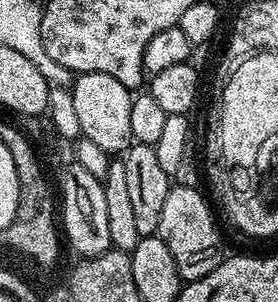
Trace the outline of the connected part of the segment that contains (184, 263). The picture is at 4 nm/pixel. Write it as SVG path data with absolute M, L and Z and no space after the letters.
M172 184L169 195L165 195L165 204L161 210L161 223L157 236L169 247L169 252L173 254L173 263L177 263L177 271L184 282L196 281L209 271L213 271L219 266L221 254L219 254L219 229L215 226L215 217L211 214L211 209L207 206L207 201L200 194L198 188L183 187Z

